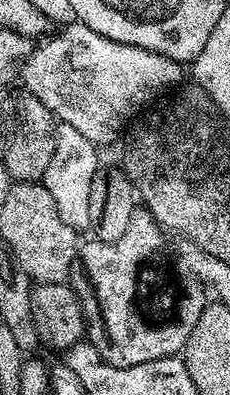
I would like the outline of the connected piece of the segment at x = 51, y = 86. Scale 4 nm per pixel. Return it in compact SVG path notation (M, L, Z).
M73 22L66 31L46 38L42 42L46 42L42 47L32 48L31 54L20 64L19 79L29 86L26 87L28 94L39 97L43 105L47 105L47 109L51 109L61 123L69 123L75 129L79 129L83 137L101 141L108 131L115 130L124 119L131 118L144 103L151 102L168 87L176 88L182 82L182 64L176 63L173 59L157 55L143 47L116 43L113 39L103 37L95 29L91 29L87 23Z

